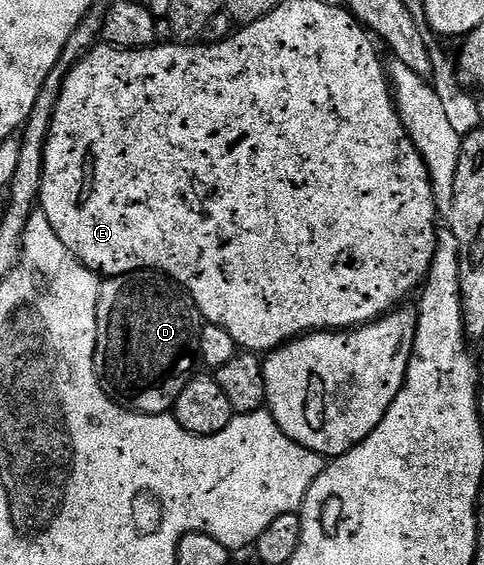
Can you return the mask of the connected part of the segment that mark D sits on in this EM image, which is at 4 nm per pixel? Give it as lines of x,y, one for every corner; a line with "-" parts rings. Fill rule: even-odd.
133,271
130,275
114,275
101,285
97,302
97,344
93,364
97,379
109,398
140,415
164,415
172,412
179,393
193,378
199,367
199,337
203,320
193,299
168,275
156,271

